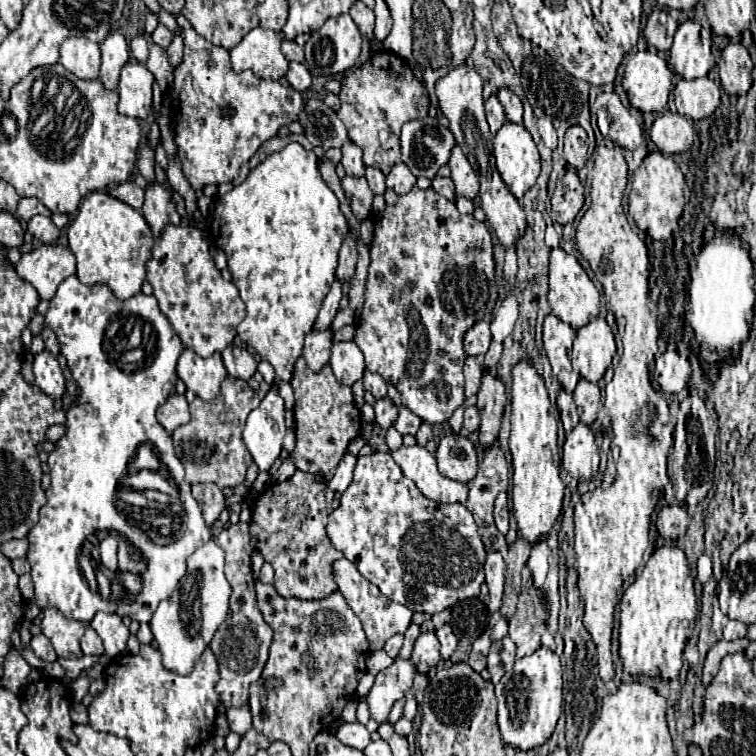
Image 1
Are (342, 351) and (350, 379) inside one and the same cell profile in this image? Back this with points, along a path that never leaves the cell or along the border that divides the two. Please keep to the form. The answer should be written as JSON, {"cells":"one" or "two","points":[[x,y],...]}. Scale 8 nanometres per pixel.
{"cells":"one","points":[[347,365]]}

